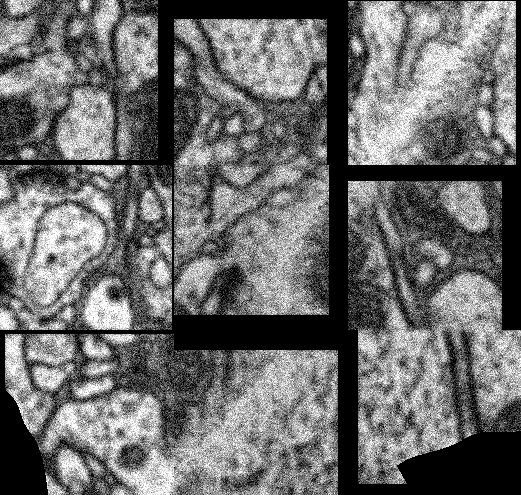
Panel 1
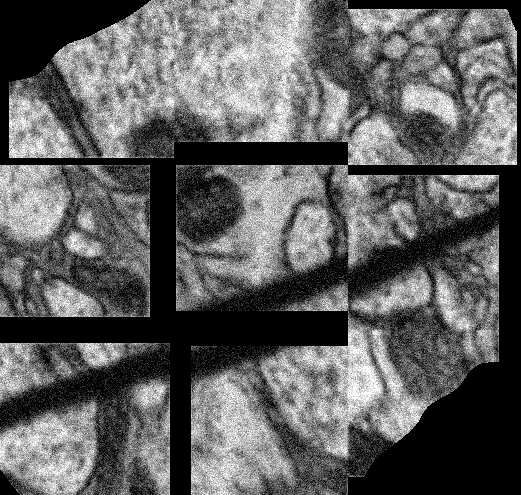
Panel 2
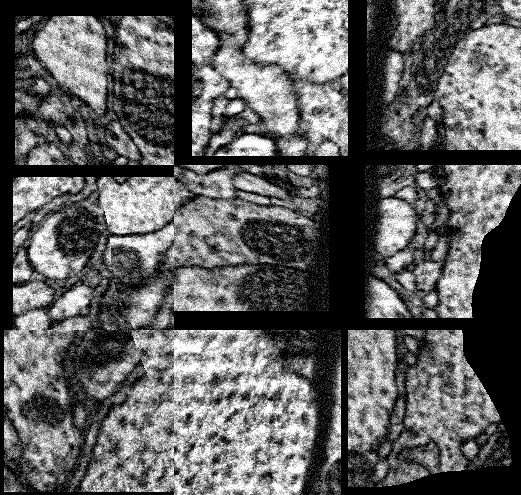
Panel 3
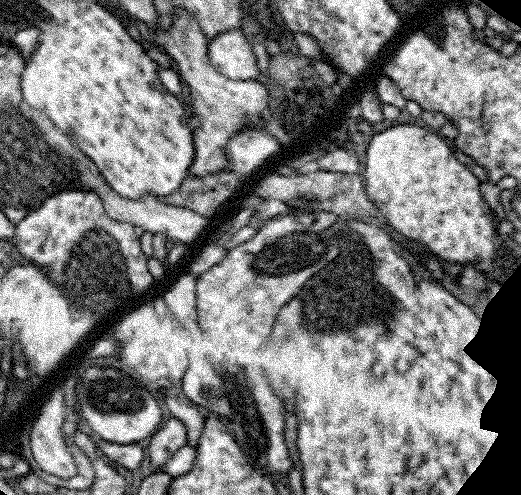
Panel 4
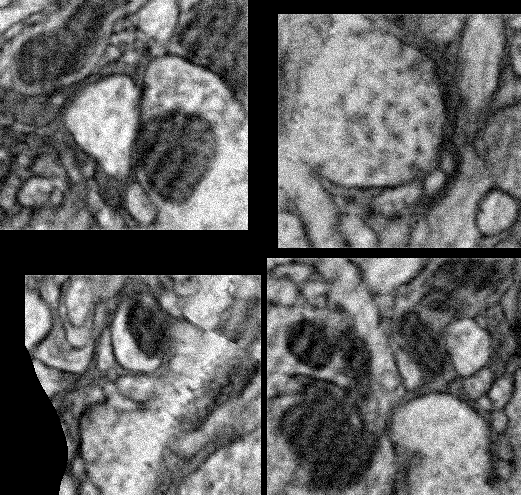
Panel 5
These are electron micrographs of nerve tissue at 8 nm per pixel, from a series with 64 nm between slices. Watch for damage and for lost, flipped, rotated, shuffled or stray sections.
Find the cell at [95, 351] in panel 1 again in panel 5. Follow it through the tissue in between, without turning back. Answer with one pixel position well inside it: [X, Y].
[107, 360]

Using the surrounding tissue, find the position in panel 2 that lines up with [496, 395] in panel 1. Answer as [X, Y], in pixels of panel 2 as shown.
[24, 96]

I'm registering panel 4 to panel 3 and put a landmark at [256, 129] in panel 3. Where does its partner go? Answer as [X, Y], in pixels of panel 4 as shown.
[173, 243]

